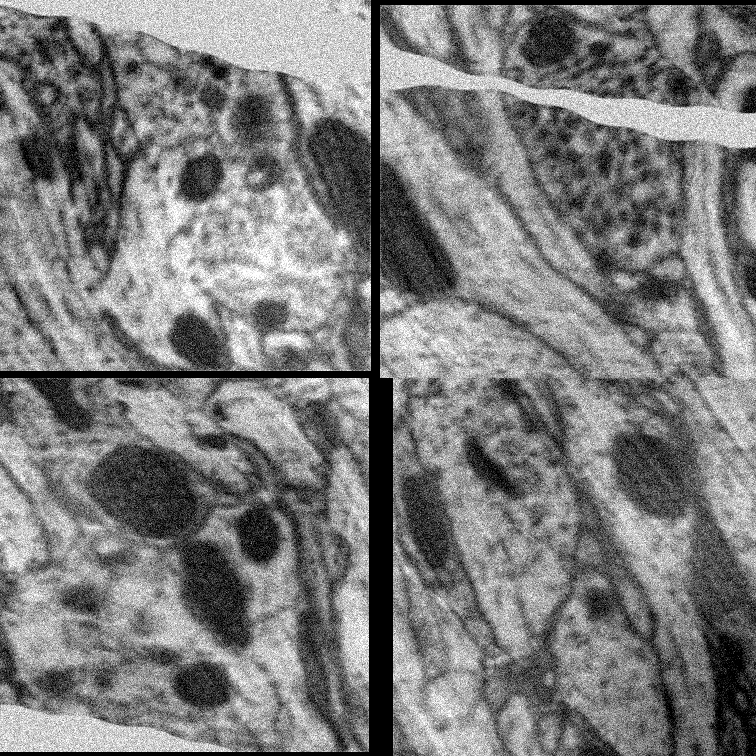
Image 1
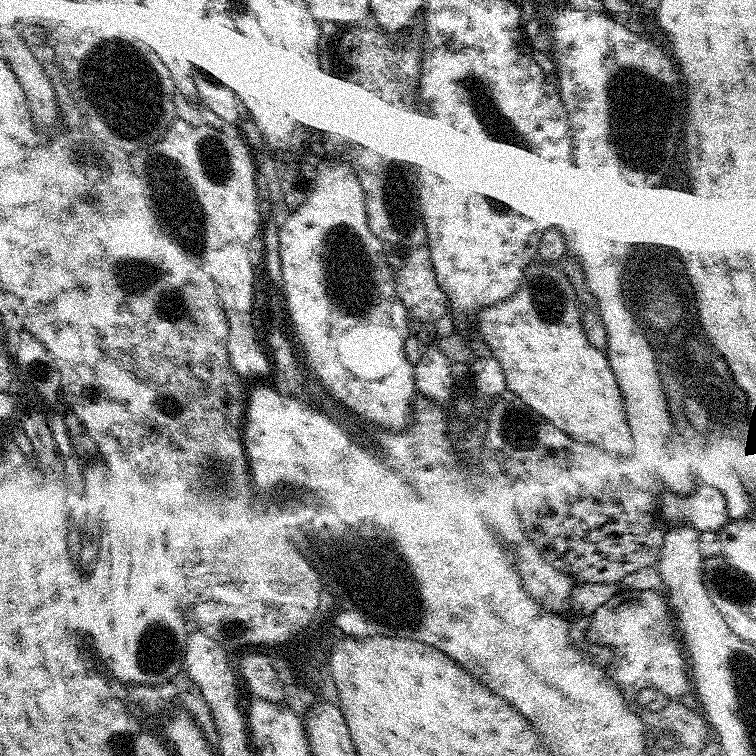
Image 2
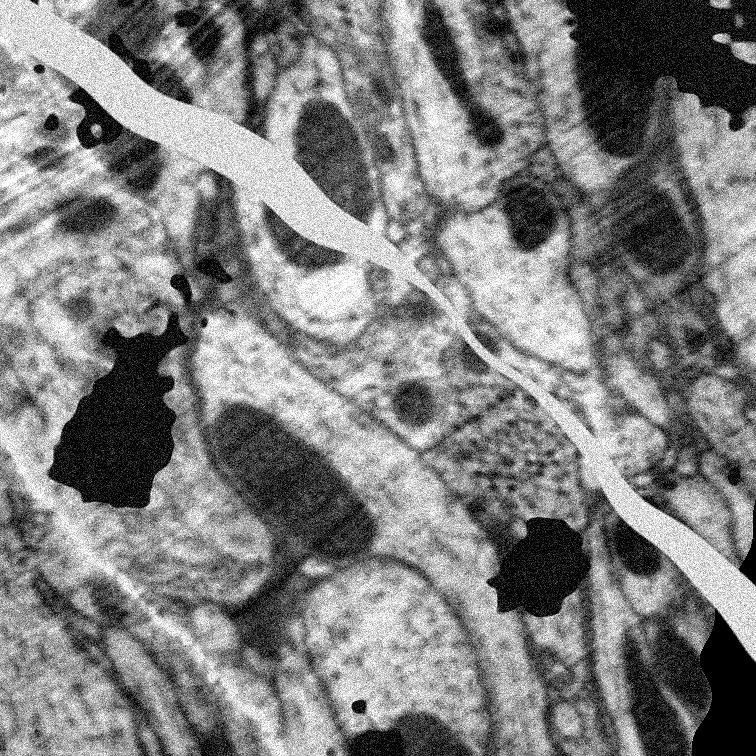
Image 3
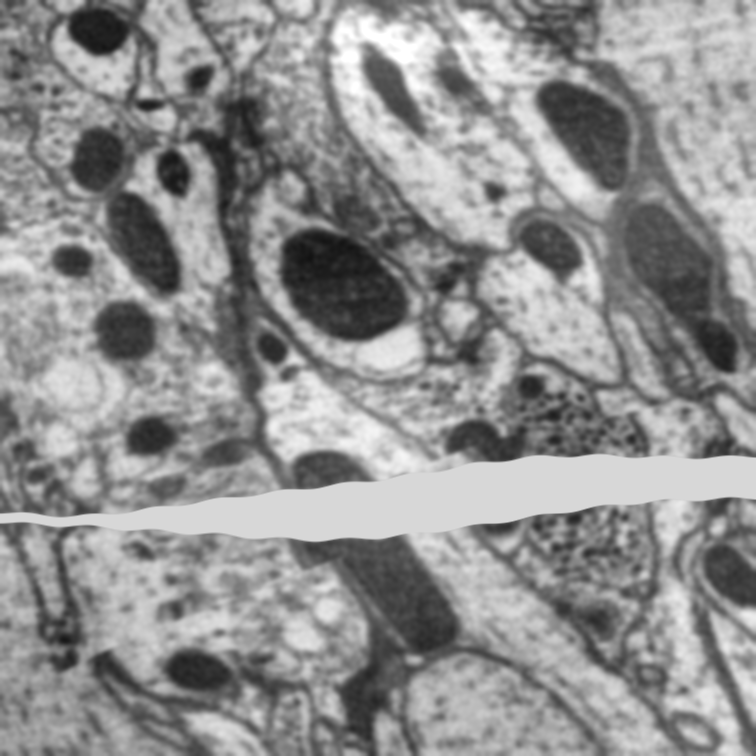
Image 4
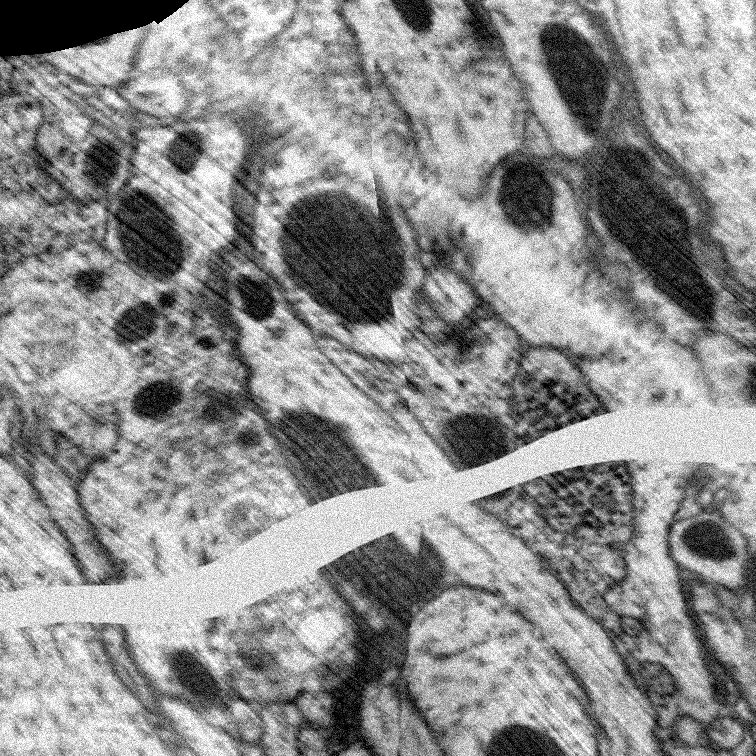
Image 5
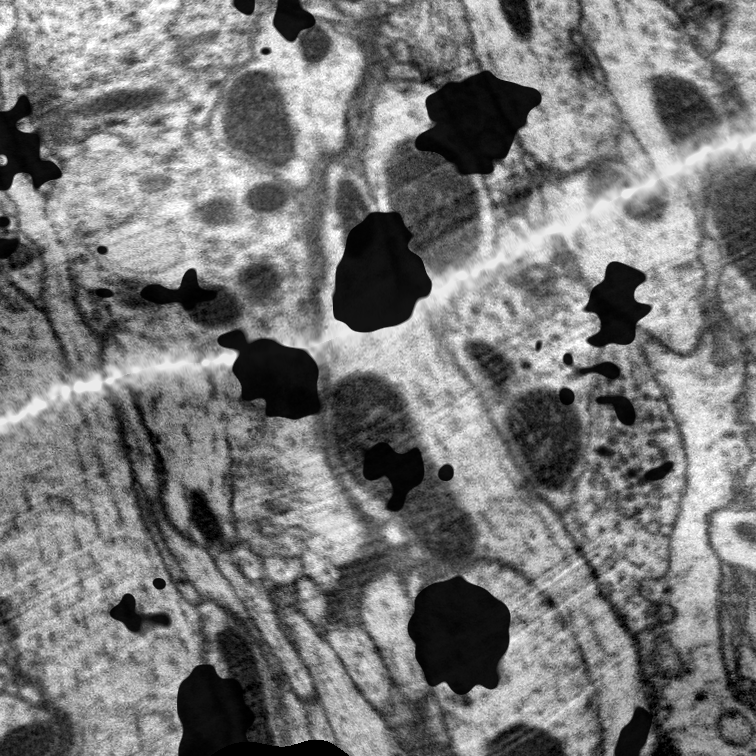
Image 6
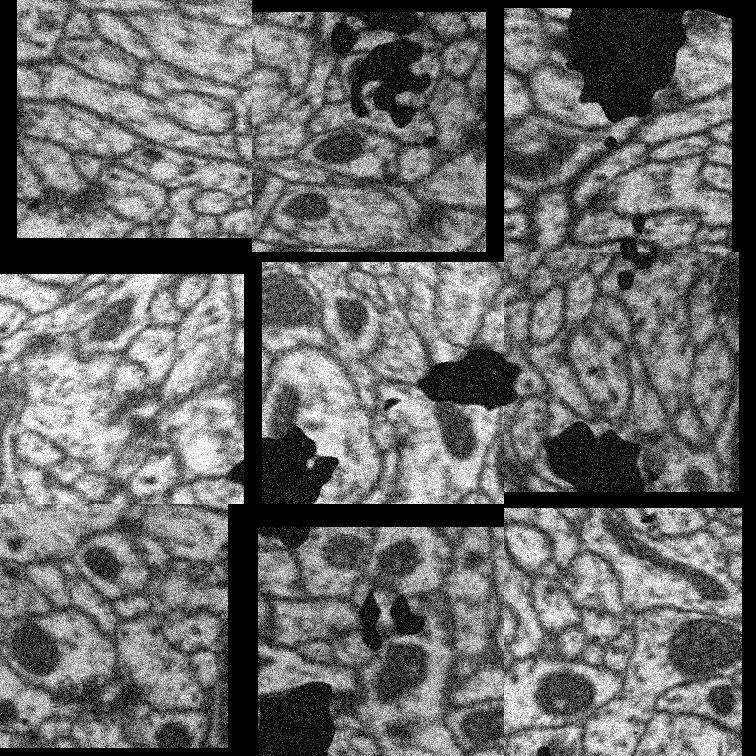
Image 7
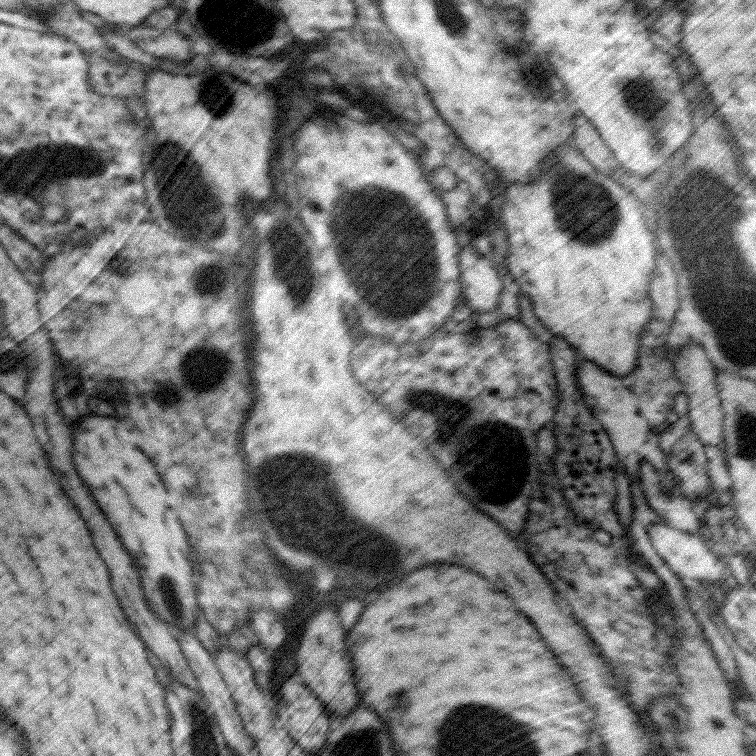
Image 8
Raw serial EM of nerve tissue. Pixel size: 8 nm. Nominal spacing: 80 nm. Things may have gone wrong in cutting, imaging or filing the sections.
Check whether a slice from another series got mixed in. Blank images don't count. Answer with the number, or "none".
7

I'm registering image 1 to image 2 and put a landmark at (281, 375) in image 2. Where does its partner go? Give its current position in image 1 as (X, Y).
(340, 737)

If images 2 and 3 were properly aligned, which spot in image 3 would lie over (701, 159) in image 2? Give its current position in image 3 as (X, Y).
(688, 152)

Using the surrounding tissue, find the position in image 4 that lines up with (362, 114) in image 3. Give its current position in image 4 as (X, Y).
(353, 227)

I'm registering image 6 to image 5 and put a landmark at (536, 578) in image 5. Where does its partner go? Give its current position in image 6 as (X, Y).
(573, 569)

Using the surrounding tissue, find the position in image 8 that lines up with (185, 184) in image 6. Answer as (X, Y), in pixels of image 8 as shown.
(141, 269)

